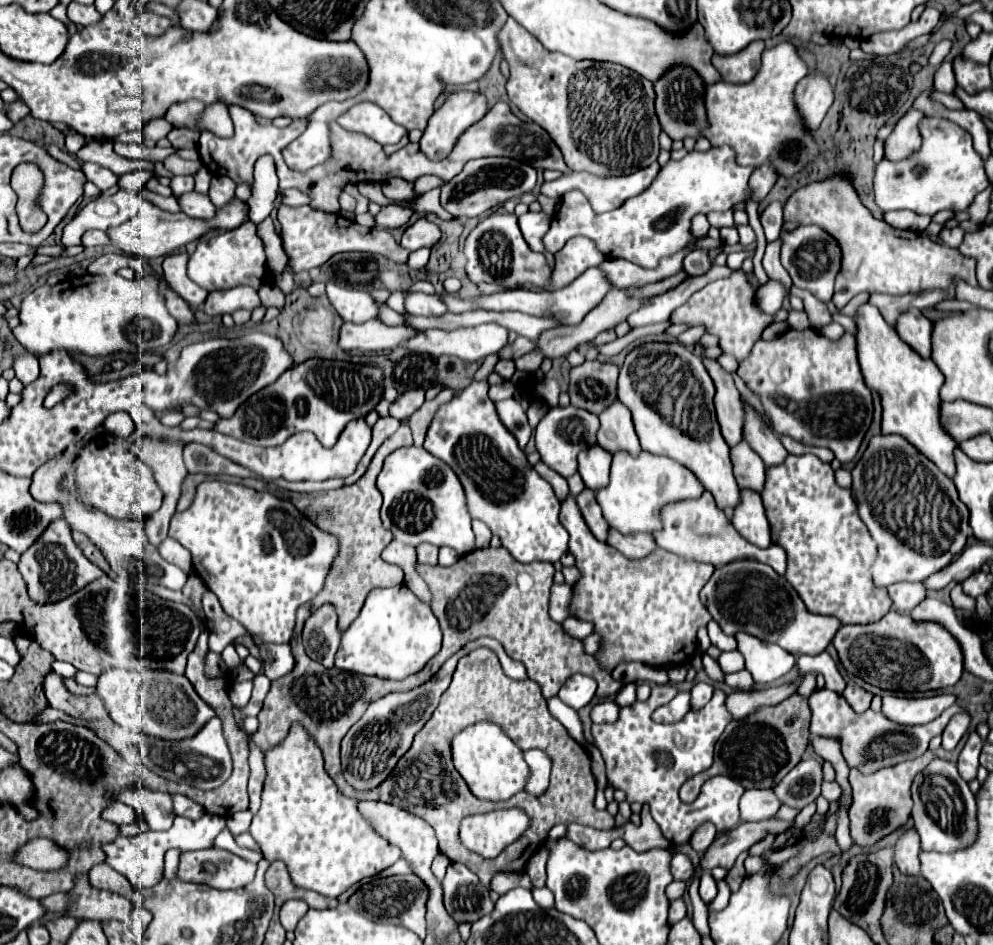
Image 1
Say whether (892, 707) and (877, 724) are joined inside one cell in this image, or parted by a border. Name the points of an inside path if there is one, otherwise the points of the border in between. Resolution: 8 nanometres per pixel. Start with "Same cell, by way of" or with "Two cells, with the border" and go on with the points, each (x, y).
Two cells, with the border (881, 712), (888, 720), (896, 722), (896, 724), (921, 726), (939, 718), (940, 714), (943, 714), (944, 710), (947, 710), (950, 706), (957, 705)

